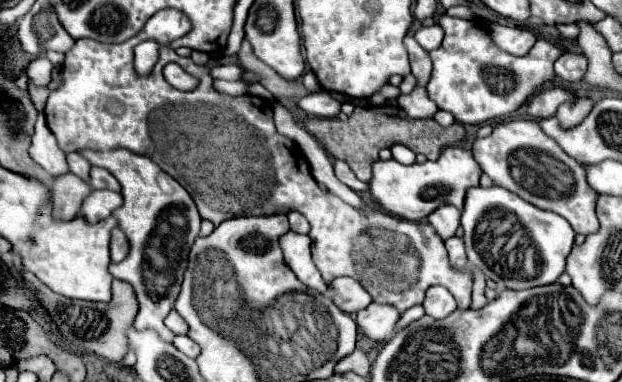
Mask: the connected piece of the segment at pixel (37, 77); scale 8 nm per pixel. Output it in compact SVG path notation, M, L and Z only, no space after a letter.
M42 55L38 59L34 59L30 65L28 65L28 77L30 77L30 83L34 85L48 85L50 83L50 75L52 75L52 63Z

